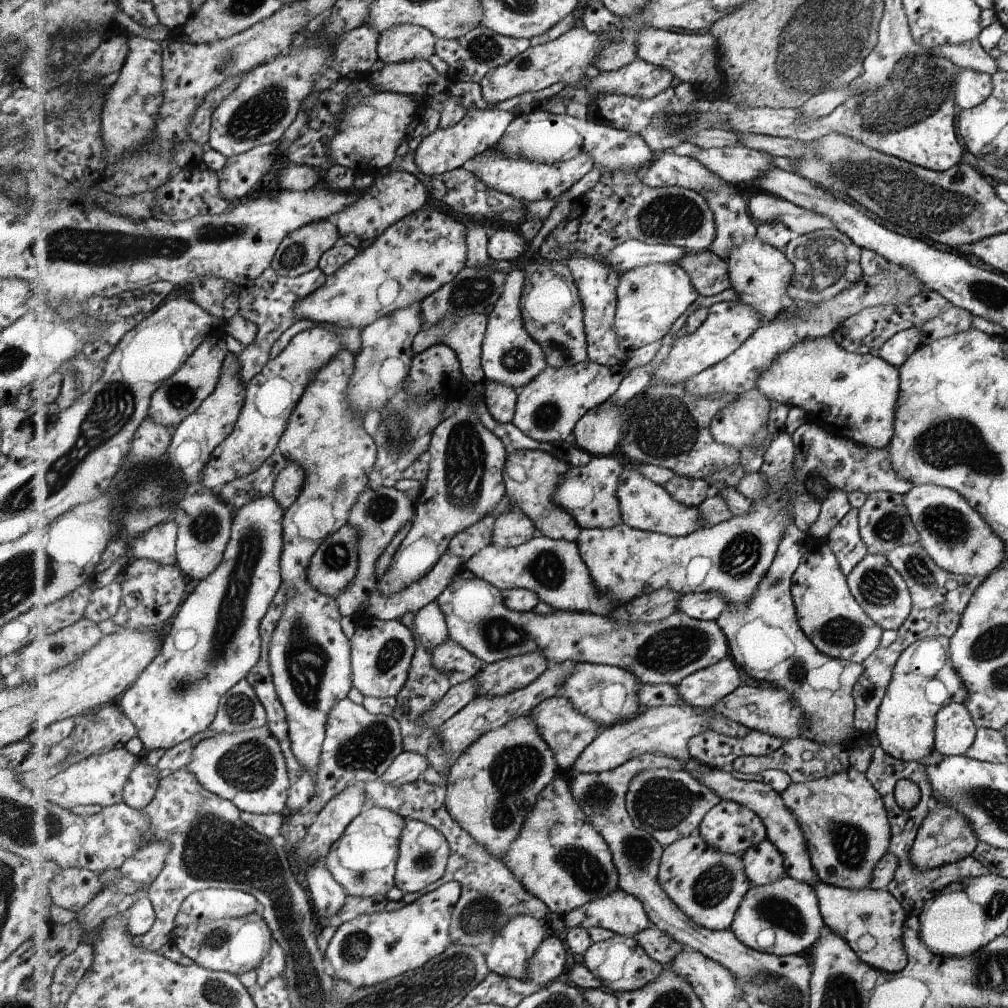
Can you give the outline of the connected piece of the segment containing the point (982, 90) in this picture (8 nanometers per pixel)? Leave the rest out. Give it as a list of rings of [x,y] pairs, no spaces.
[[[961,68],[955,78],[955,103],[960,109],[971,109],[986,100],[992,86],[989,75]]]

